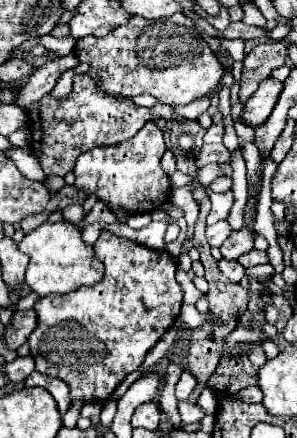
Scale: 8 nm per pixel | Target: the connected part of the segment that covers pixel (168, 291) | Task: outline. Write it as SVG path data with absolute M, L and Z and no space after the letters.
M102 230L94 244L94 254L106 268L104 278L90 288L40 298L34 304L38 324L28 338L36 370L50 378L62 378L70 386L72 402L104 402L110 398L116 386L142 364L148 350L154 348L164 332L176 322L182 308L182 288L176 282L176 260L166 250L150 250L126 238L112 238L108 230Z

